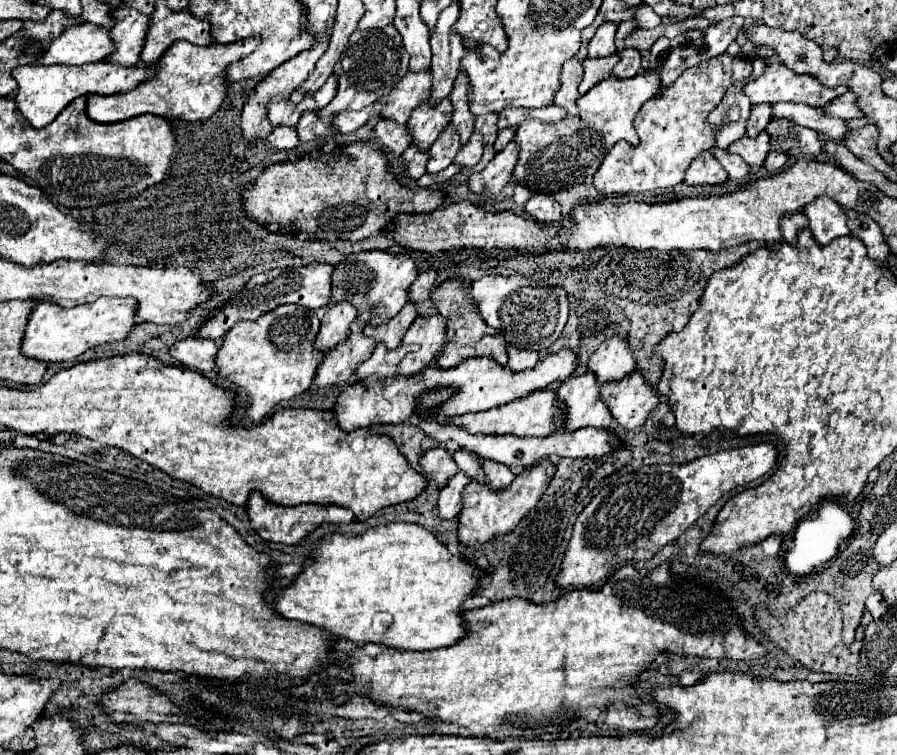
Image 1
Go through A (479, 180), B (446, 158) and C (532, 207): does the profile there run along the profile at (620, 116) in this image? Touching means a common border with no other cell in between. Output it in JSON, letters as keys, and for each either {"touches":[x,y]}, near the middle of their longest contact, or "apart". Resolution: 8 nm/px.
{"A":{"touches":[516,158]},"B":"apart","C":{"touches":[543,192]}}

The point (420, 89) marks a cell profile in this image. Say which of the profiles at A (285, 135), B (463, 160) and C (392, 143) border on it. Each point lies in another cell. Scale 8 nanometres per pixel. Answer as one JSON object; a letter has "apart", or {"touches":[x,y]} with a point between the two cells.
{"A":"apart","B":"apart","C":{"touches":[392,120]}}

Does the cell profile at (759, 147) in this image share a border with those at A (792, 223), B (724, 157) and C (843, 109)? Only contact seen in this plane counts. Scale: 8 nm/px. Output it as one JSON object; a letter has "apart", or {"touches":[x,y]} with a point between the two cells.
{"A":"apart","B":{"touches":[739,156]},"C":"apart"}

